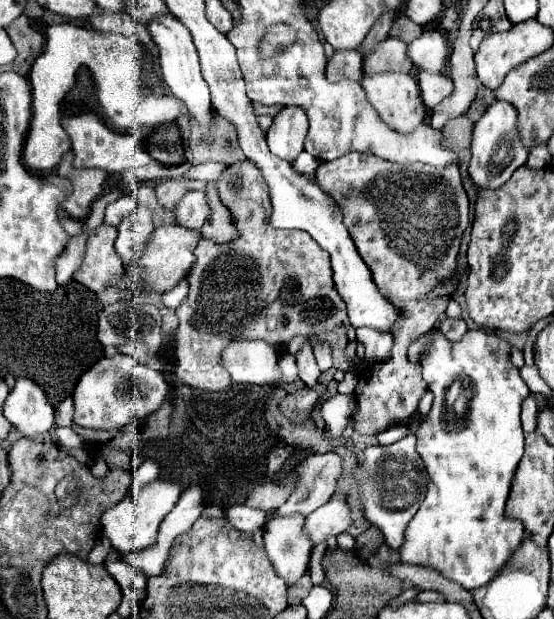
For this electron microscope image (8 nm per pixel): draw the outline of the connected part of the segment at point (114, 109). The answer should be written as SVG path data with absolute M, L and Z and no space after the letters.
M51 25L47 29L47 43L43 53L35 59L29 73L33 87L33 119L23 145L23 161L31 169L51 171L59 165L61 157L71 149L71 141L61 127L61 101L73 89L79 67L87 67L93 79L95 97L103 115L119 129L157 127L175 121L183 111L183 103L161 91L145 91L141 79L143 47L139 41L115 33L99 33L75 25Z

